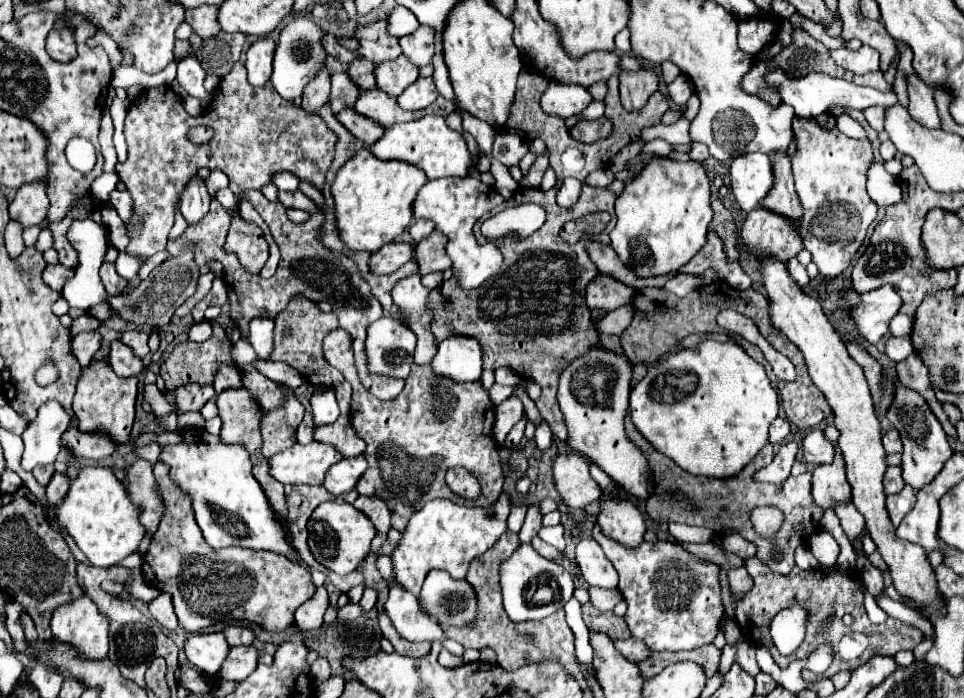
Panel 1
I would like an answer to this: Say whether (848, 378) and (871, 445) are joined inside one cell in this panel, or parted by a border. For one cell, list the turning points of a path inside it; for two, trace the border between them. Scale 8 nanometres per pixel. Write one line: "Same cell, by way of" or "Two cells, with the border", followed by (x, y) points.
Same cell, by way of (846, 412)

